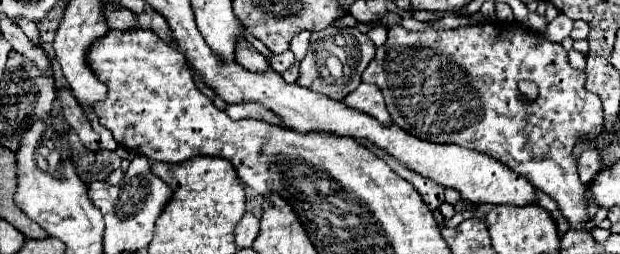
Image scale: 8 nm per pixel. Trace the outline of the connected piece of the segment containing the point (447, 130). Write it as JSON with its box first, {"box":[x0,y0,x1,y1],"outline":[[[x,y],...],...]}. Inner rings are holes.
{"box":[363,22,603,232],"outline":[[[481,22],[481,24],[465,24],[465,26],[457,26],[457,28],[441,28],[441,30],[435,30],[435,28],[425,28],[421,32],[409,32],[401,26],[393,26],[387,34],[387,42],[377,48],[377,54],[375,58],[371,60],[369,68],[363,72],[363,82],[373,82],[379,86],[379,90],[383,92],[385,96],[385,102],[387,104],[393,104],[393,110],[389,110],[393,122],[403,128],[405,132],[421,138],[421,140],[427,140],[427,142],[437,142],[437,144],[457,144],[457,146],[465,146],[465,148],[473,148],[473,150],[479,150],[479,152],[485,152],[497,160],[501,160],[503,164],[507,164],[513,172],[525,176],[531,184],[535,184],[539,190],[543,190],[545,194],[549,194],[557,204],[559,204],[559,210],[563,212],[563,216],[567,218],[569,222],[569,228],[575,228],[575,230],[585,230],[585,232],[591,232],[593,226],[589,226],[589,214],[587,214],[587,198],[585,198],[585,184],[581,184],[579,180],[579,174],[577,174],[577,160],[573,158],[573,148],[575,144],[579,142],[579,138],[587,138],[587,140],[595,140],[601,130],[603,130],[603,108],[601,108],[601,98],[597,94],[591,94],[585,90],[585,70],[575,70],[571,68],[569,64],[569,58],[567,58],[567,50],[561,46],[561,44],[553,44],[549,40],[545,40],[545,36],[541,36],[541,32],[521,24],[521,22]],[[519,80],[533,80],[537,86],[539,86],[539,98],[533,102],[533,104],[527,104],[519,90],[517,90],[517,82]]]}

